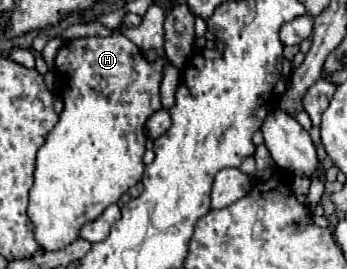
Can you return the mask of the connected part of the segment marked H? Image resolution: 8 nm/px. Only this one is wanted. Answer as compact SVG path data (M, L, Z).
M114 32L112 36L86 36L68 40L56 56L56 68L64 68L64 110L58 124L50 130L46 142L38 150L34 184L30 188L28 216L36 228L36 240L44 250L60 250L78 238L80 226L88 220L96 220L104 208L116 204L118 198L142 180L144 164L144 124L148 116L162 108L160 104L160 82L164 60L148 62L138 46L124 34Z

